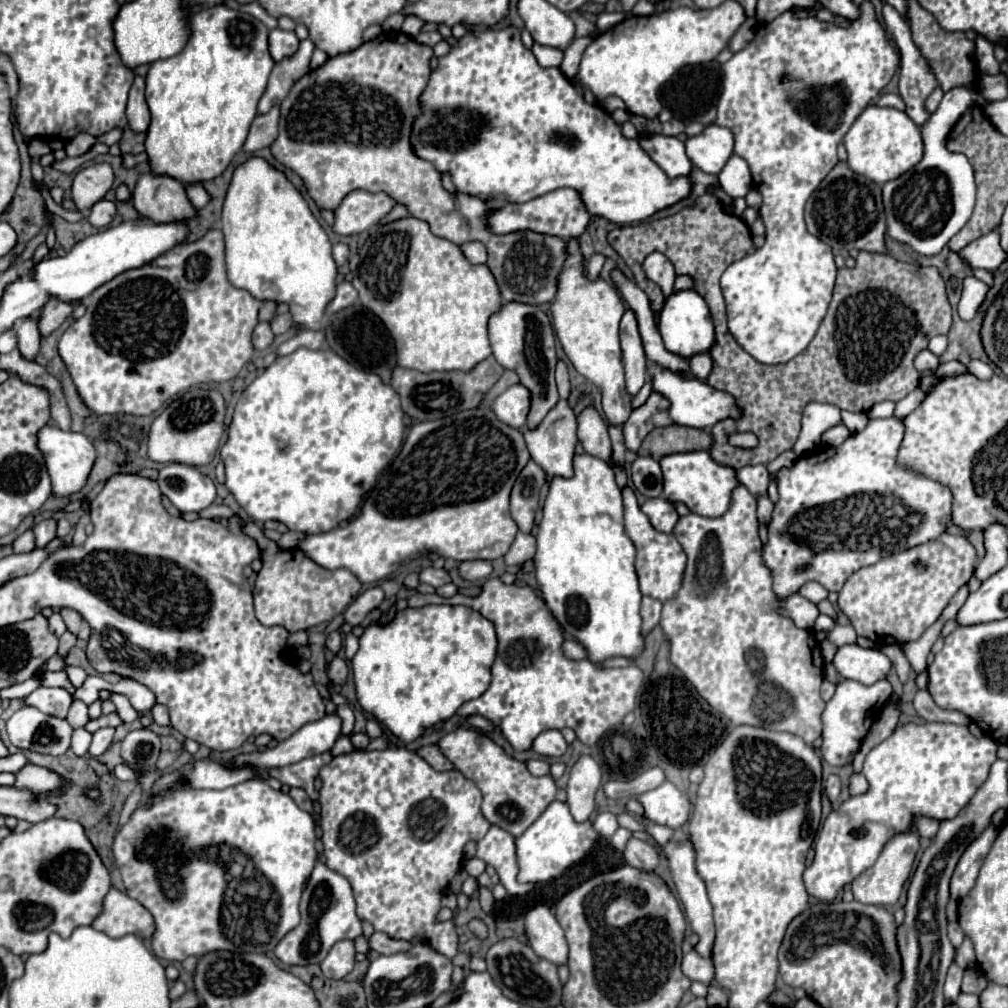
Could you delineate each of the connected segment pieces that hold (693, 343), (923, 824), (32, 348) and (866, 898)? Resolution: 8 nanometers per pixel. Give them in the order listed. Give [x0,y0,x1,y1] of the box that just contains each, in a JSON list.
[[660,289,714,359],[918,817,938,839],[16,317,42,361],[852,833,918,905]]

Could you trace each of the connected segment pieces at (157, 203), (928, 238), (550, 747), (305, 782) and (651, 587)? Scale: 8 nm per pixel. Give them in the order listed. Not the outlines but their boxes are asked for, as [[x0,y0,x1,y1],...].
[[132,173,196,221],[882,89,987,257],[532,729,568,757],[268,753,332,799],[622,485,686,603]]

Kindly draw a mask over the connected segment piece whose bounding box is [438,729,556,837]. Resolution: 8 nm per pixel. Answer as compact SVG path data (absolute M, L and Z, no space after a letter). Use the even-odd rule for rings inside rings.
M456 729L438 741L438 749L444 753L446 759L452 761L456 771L460 771L466 779L472 779L476 787L482 791L484 819L490 825L498 825L514 837L522 835L554 801L556 785L552 777L534 777L526 769L526 763L508 755L500 745L496 745L488 735L480 731Z

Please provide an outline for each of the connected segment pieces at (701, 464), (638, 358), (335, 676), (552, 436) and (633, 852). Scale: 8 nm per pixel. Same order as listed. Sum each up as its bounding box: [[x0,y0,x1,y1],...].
[[660,451,738,517],[620,311,646,395],[328,655,348,685],[524,361,578,477],[624,837,658,871]]

